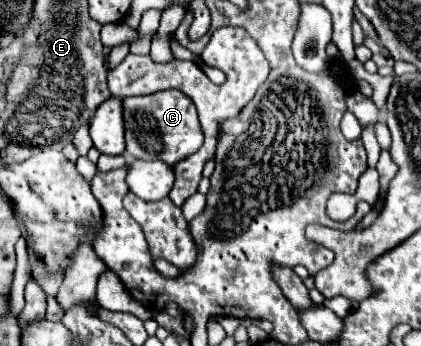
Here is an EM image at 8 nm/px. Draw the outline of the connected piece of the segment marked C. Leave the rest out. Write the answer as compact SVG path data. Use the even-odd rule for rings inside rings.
M164 90L150 96L124 100L126 122L126 154L140 160L162 160L168 166L184 160L202 146L202 130L194 102L180 90Z

